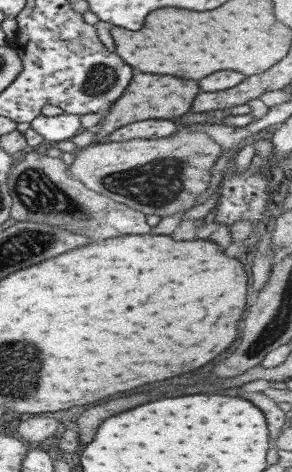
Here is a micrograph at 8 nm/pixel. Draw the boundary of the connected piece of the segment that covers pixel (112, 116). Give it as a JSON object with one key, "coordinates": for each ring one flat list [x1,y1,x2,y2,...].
{"coordinates":[[140,73,134,75,130,85,126,87,126,91,122,93,122,97,118,97,117,101,106,110,104,118,96,125,96,132,92,141,94,144,104,141,106,135,110,135,114,129,118,129,123,125,135,121,145,119,175,119,184,115,190,109,190,101,194,99,194,95,198,93,196,81,184,81,184,79,176,79,176,77,162,77,162,75,148,75,148,73]]}

